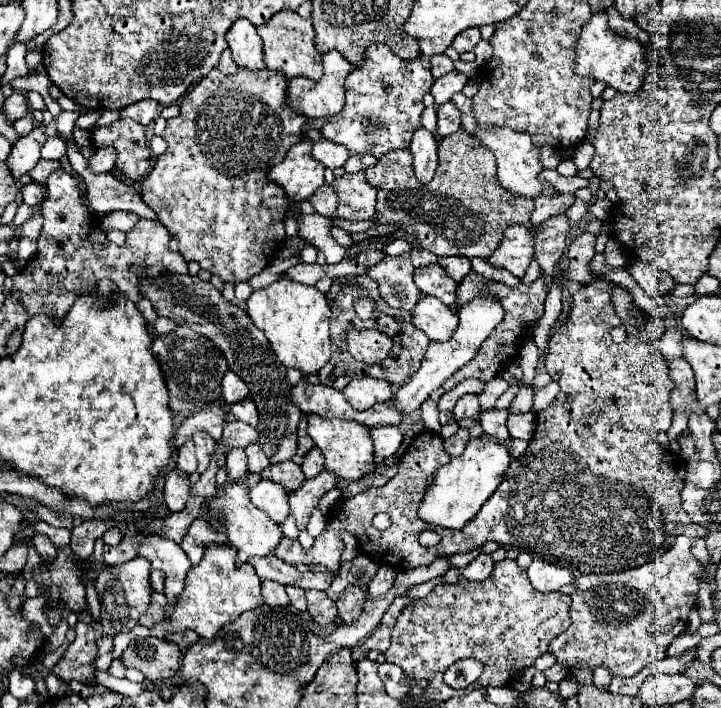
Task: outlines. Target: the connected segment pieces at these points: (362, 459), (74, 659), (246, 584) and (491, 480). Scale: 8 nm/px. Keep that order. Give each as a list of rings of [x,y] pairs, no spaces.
[[[307,416],[309,422],[309,436],[313,438],[315,446],[321,448],[325,458],[325,468],[339,474],[341,480],[355,482],[365,474],[373,472],[373,440],[369,428],[355,420],[335,420],[323,416]]]
[[[83,610],[77,616],[75,640],[69,644],[59,662],[51,668],[53,674],[65,682],[77,680],[81,684],[95,686],[95,660],[97,660],[97,640],[103,636],[99,620],[93,620],[93,614]]]
[[[229,544],[207,546],[205,554],[203,554],[203,560],[187,572],[183,596],[181,596],[179,604],[175,606],[169,622],[158,622],[151,629],[137,625],[128,633],[115,635],[113,650],[111,650],[113,660],[119,660],[121,654],[123,654],[123,648],[127,648],[132,640],[139,637],[153,636],[163,639],[167,633],[195,630],[201,638],[211,640],[223,624],[233,622],[245,610],[257,608],[263,602],[261,580],[257,578],[255,568],[251,564],[237,564],[235,556],[237,556],[237,552]]]
[[[481,436],[471,440],[459,458],[451,458],[449,464],[439,468],[433,484],[429,486],[421,502],[419,516],[435,526],[443,526],[451,530],[463,528],[469,520],[473,520],[473,516],[497,490],[509,464],[511,464],[511,454],[503,442],[491,440],[491,436]]]

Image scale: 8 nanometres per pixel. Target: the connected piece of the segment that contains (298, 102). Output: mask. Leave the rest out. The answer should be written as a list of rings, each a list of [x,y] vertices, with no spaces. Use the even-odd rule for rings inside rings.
[[[331,50],[331,52],[327,52],[323,56],[323,68],[325,68],[325,74],[317,82],[307,80],[307,78],[295,78],[295,80],[289,82],[285,104],[293,112],[297,112],[297,114],[301,114],[305,118],[321,118],[321,116],[329,118],[329,116],[335,116],[335,114],[341,112],[341,108],[345,104],[345,88],[343,88],[343,82],[345,82],[347,74],[351,72],[353,66],[343,56],[339,56],[337,50]]]

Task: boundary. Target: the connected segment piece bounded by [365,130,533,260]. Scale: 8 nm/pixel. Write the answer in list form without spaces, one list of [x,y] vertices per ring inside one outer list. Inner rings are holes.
[[[459,130],[443,138],[439,142],[437,152],[439,152],[439,166],[429,184],[419,184],[419,180],[415,180],[409,148],[387,152],[385,156],[381,156],[377,166],[365,170],[369,184],[377,188],[377,206],[375,206],[373,220],[377,226],[391,224],[399,232],[407,236],[415,236],[415,240],[419,240],[419,248],[429,250],[437,256],[467,256],[467,258],[479,256],[487,260],[491,252],[495,252],[495,248],[499,246],[499,240],[503,238],[503,232],[509,226],[529,224],[529,216],[533,212],[533,200],[515,196],[499,184],[495,176],[495,158],[491,156],[491,150],[483,148],[483,144],[479,144],[467,132]]]

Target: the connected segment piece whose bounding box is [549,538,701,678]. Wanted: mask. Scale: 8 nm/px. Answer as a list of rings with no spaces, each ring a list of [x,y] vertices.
[[[675,538],[675,544],[663,552],[657,560],[651,560],[639,568],[615,572],[615,574],[583,574],[575,580],[577,590],[571,594],[571,626],[559,634],[549,652],[557,656],[557,662],[573,666],[581,662],[585,668],[593,670],[599,664],[611,668],[615,676],[635,676],[641,668],[655,660],[661,660],[667,646],[675,636],[687,630],[687,614],[697,602],[697,582],[701,580],[701,566],[689,550],[689,538]]]

